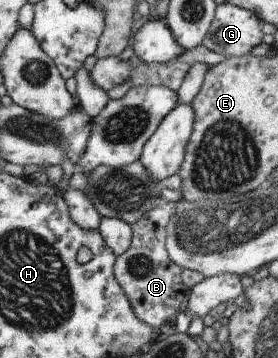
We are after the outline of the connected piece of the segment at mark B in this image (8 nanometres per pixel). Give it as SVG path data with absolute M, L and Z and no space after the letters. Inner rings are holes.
M160 202L150 211L143 213L140 220L130 225L132 232L130 245L127 250L114 260L112 268L116 283L121 287L124 297L129 301L133 314L147 326L157 329L166 321L175 319L187 304L189 289L181 283L182 268L172 263L165 250L166 228L169 219L174 215L176 203Z

